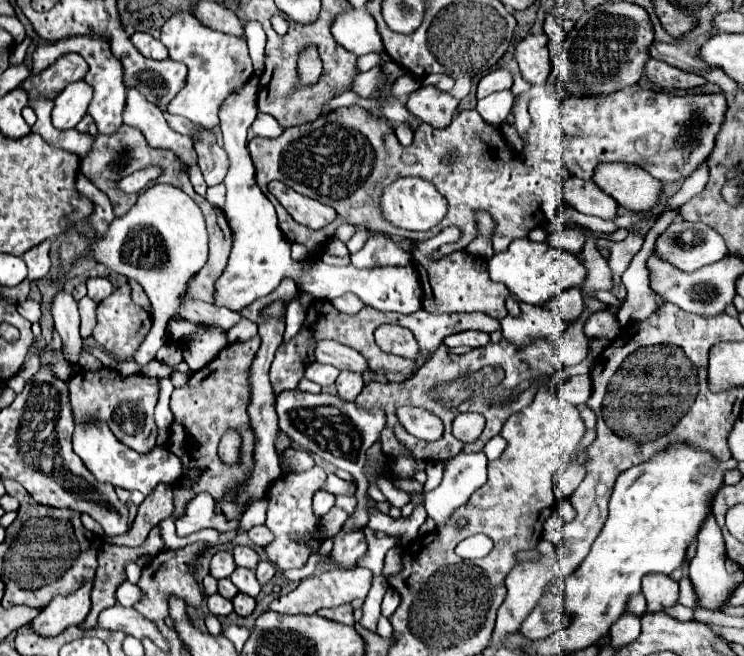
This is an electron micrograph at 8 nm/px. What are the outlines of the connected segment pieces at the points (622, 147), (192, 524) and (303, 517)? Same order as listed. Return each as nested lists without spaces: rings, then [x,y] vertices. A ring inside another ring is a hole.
[[[630,86],[614,94],[606,96],[570,96],[566,94],[560,102],[560,124],[566,132],[566,158],[564,164],[570,174],[580,176],[584,180],[592,180],[594,168],[604,162],[630,162],[654,178],[674,184],[684,182],[692,172],[696,172],[710,152],[714,150],[716,136],[726,118],[728,102],[724,94],[694,94],[694,96],[670,96],[660,90],[650,90],[644,86]],[[640,138],[652,138],[652,142],[638,142]]]
[[[200,492],[194,500],[186,504],[184,514],[176,520],[176,534],[184,538],[202,528],[216,528],[220,532],[236,530],[239,522],[239,519],[228,521],[223,514],[215,514],[215,502],[212,496]]]
[[[312,468],[310,472],[302,472],[302,474],[284,474],[278,480],[272,482],[272,486],[266,492],[266,500],[268,500],[268,510],[266,510],[266,528],[274,534],[274,540],[270,544],[266,544],[262,548],[264,556],[280,570],[288,570],[288,568],[302,568],[306,566],[310,554],[312,554],[312,546],[310,542],[302,540],[294,540],[294,536],[300,538],[314,538],[318,544],[322,544],[322,540],[318,538],[318,524],[320,524],[320,516],[314,514],[312,510],[312,496],[314,492],[318,492],[326,482],[326,472],[322,468]]]

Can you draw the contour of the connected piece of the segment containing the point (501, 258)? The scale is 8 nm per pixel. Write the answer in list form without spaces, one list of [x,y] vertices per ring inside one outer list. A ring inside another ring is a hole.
[[[558,230],[548,236],[548,242],[550,244],[532,242],[530,238],[514,240],[506,252],[494,254],[488,260],[490,278],[506,284],[508,290],[518,300],[522,300],[526,304],[534,304],[534,306],[542,306],[544,302],[558,296],[562,290],[568,290],[572,286],[580,286],[586,278],[586,268],[574,254],[580,254],[584,250],[586,236],[578,230]]]

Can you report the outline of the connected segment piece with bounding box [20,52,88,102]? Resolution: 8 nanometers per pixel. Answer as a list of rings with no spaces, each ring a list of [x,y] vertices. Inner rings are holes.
[[[64,54],[54,64],[44,68],[38,74],[30,74],[20,88],[26,90],[28,102],[34,100],[56,100],[56,96],[72,82],[78,82],[86,76],[88,64],[80,54]]]

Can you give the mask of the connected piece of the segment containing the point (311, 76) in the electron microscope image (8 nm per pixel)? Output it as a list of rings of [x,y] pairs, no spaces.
[[[306,48],[306,52],[298,60],[298,74],[300,74],[300,84],[314,84],[320,76],[318,68],[318,54],[314,48]]]

